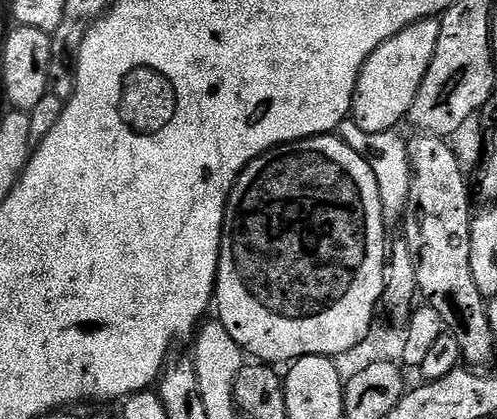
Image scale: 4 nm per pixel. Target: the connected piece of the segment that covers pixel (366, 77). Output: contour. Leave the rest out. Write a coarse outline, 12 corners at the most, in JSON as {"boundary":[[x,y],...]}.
{"boundary":[[426,17],[376,47],[354,88],[352,119],[389,133],[409,118],[436,55]]}

